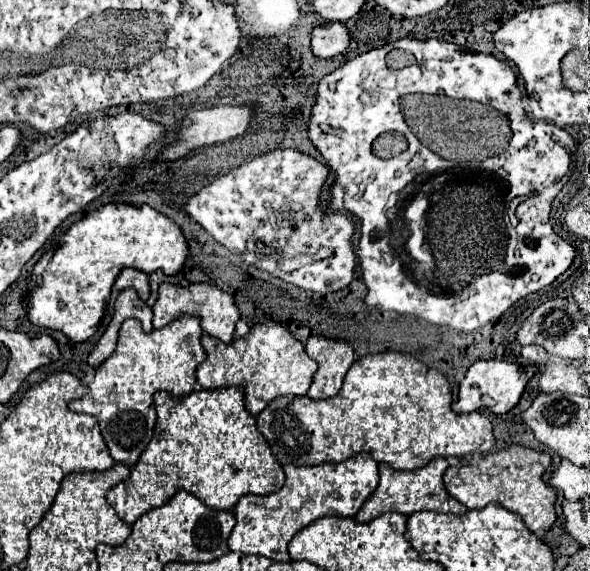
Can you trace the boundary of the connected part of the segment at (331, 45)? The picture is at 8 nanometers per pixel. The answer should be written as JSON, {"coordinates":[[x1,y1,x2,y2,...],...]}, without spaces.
{"coordinates":[[324,23,312,29,310,49,316,57,326,59,326,57,340,55,344,53,348,43,350,43,350,35,342,23]]}

